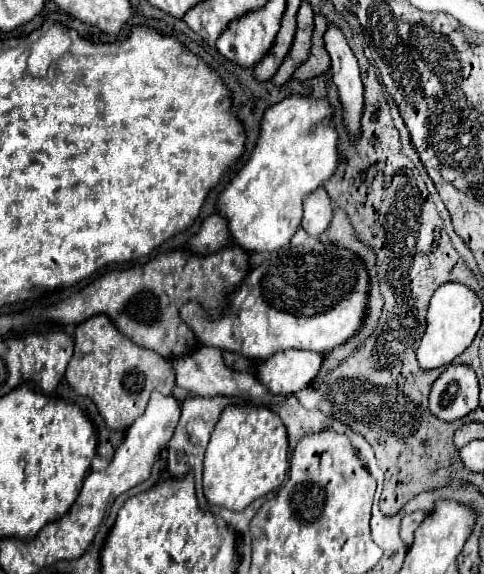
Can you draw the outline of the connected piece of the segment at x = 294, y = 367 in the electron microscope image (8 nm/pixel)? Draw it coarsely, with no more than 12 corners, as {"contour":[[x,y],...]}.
{"contour":[[285,349],[257,363],[273,395],[307,387],[321,367],[315,351]]}

